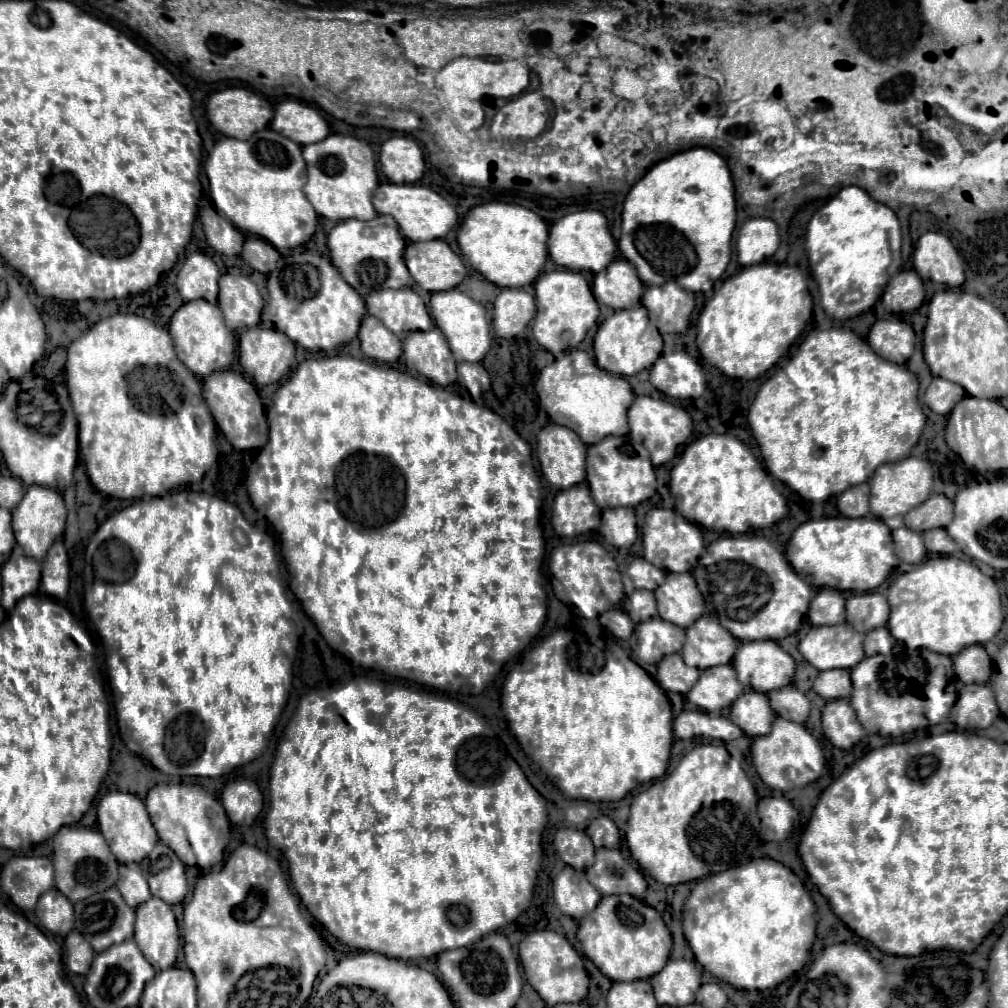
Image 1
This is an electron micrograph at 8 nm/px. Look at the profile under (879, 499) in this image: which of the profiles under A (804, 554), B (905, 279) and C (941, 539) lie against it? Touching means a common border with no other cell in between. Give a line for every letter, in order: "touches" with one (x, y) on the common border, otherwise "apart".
A: touches (875, 514)
B: apart
C: apart

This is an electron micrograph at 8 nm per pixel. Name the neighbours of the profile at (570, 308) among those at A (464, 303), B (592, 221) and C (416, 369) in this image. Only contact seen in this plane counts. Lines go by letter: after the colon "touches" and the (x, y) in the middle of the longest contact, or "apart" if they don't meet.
A: apart
B: touches (572, 270)
C: apart

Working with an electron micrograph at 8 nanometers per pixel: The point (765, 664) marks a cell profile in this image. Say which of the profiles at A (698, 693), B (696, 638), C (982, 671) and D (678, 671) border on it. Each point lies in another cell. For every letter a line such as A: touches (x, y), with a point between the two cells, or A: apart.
A: touches (737, 677)
B: touches (735, 653)
C: apart
D: apart

